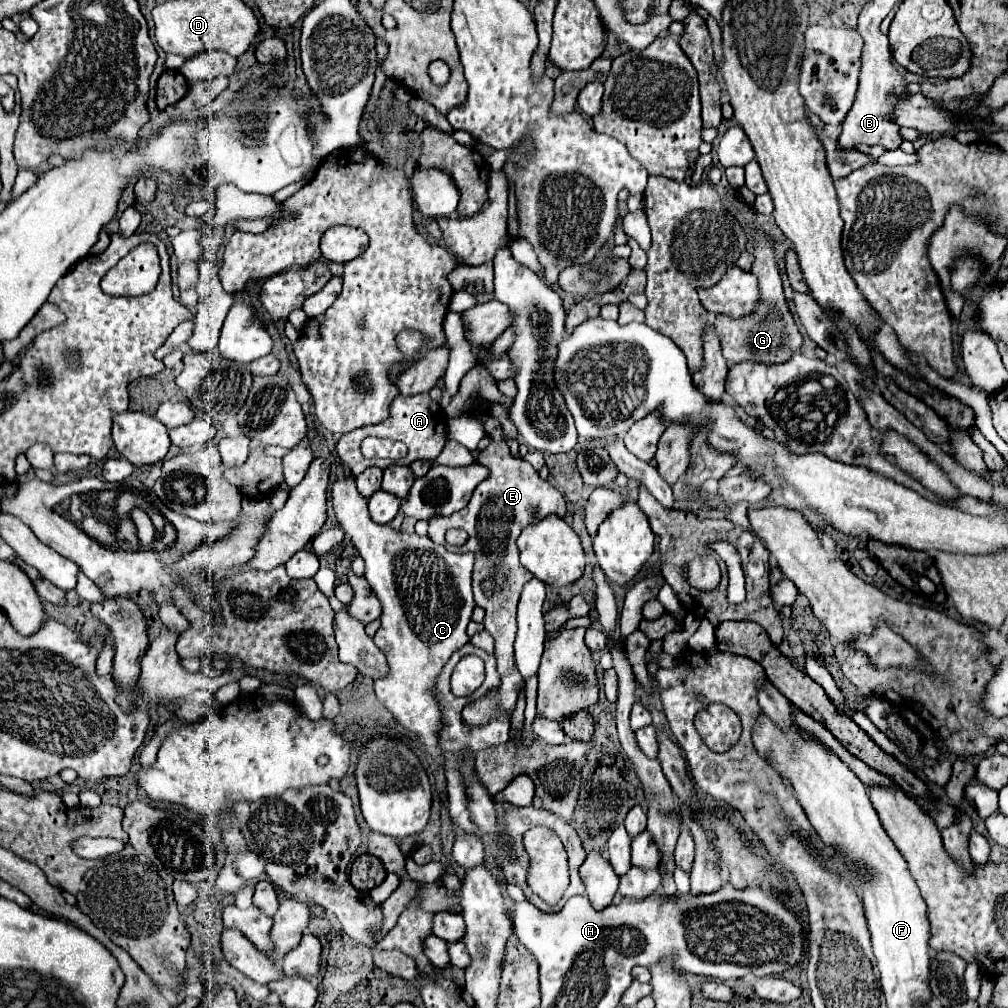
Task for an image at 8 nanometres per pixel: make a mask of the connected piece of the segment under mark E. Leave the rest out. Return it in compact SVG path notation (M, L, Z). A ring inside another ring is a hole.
M479 400L477 408L471 414L477 420L483 420L485 432L491 438L489 446L479 456L475 456L479 464L489 468L489 476L473 490L473 496L463 510L453 512L451 516L433 516L429 520L429 538L435 544L445 546L449 552L469 552L471 550L477 556L475 568L473 568L473 594L475 594L475 604L485 610L485 620L483 620L485 630L495 638L493 654L497 658L497 672L501 678L501 684L495 690L475 700L463 710L463 724L467 724L469 728L479 728L479 726L489 724L491 718L499 714L507 714L511 718L515 710L515 702L517 702L517 692L523 684L523 676L519 674L515 666L515 658L513 658L513 640L515 640L515 630L517 630L515 612L517 612L521 588L525 582L533 578L533 574L521 566L515 540L525 526L545 518L547 514L565 516L565 498L559 490L555 490L545 480L541 480L529 462L515 460L509 454L507 442L517 440L517 432L511 420L507 420L507 408L503 408L497 402ZM449 528L463 528L469 534L469 540L463 546L449 546L445 542L445 532ZM487 576L499 582L499 592L493 598L485 598L479 588L481 580Z

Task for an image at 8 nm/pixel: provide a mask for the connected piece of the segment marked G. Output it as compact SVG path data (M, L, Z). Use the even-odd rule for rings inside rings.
M753 232L757 238L755 244L755 262L751 272L759 278L759 288L761 288L761 306L755 310L755 314L743 318L743 320L731 320L727 316L715 316L715 328L721 338L721 348L725 360L731 362L765 362L765 364L777 364L789 360L801 346L801 334L793 322L793 316L787 308L785 296L783 296L783 286L781 286L781 276L775 266L773 258L773 242L761 232Z

